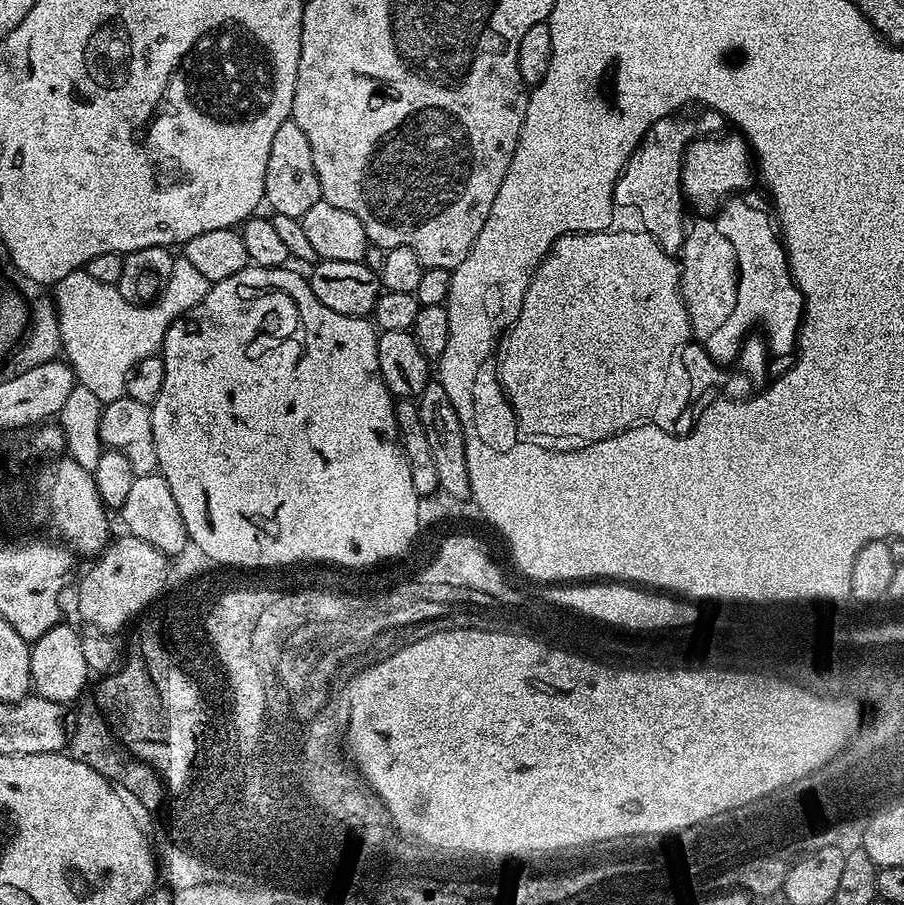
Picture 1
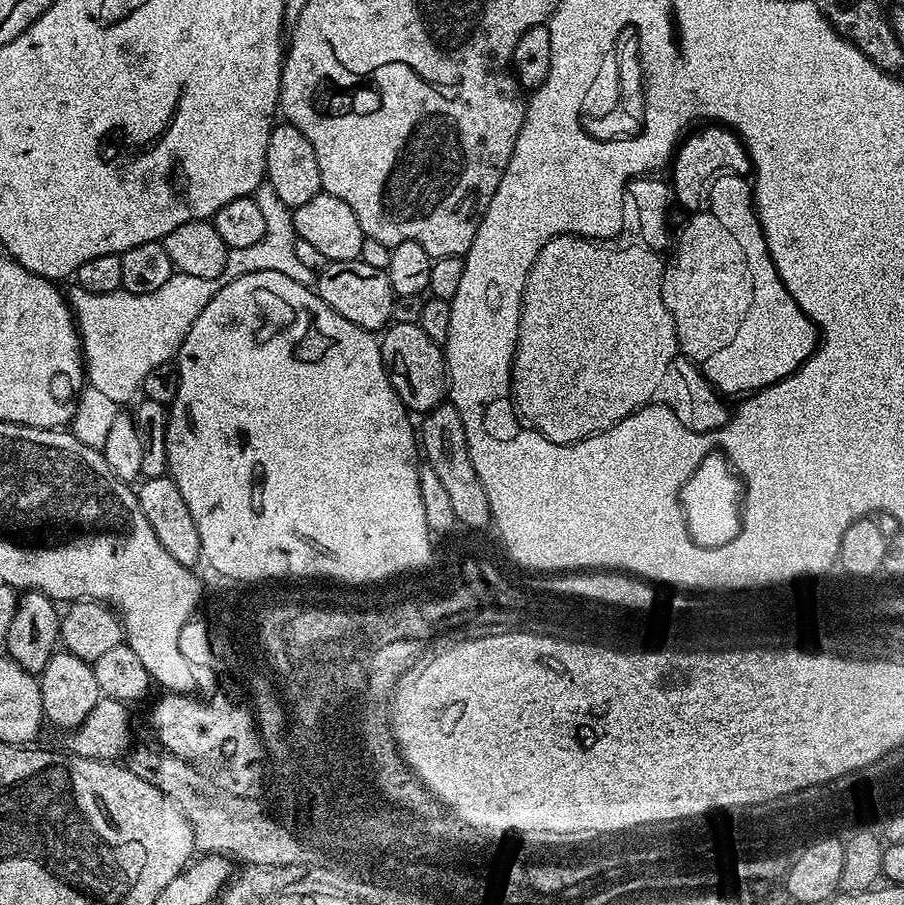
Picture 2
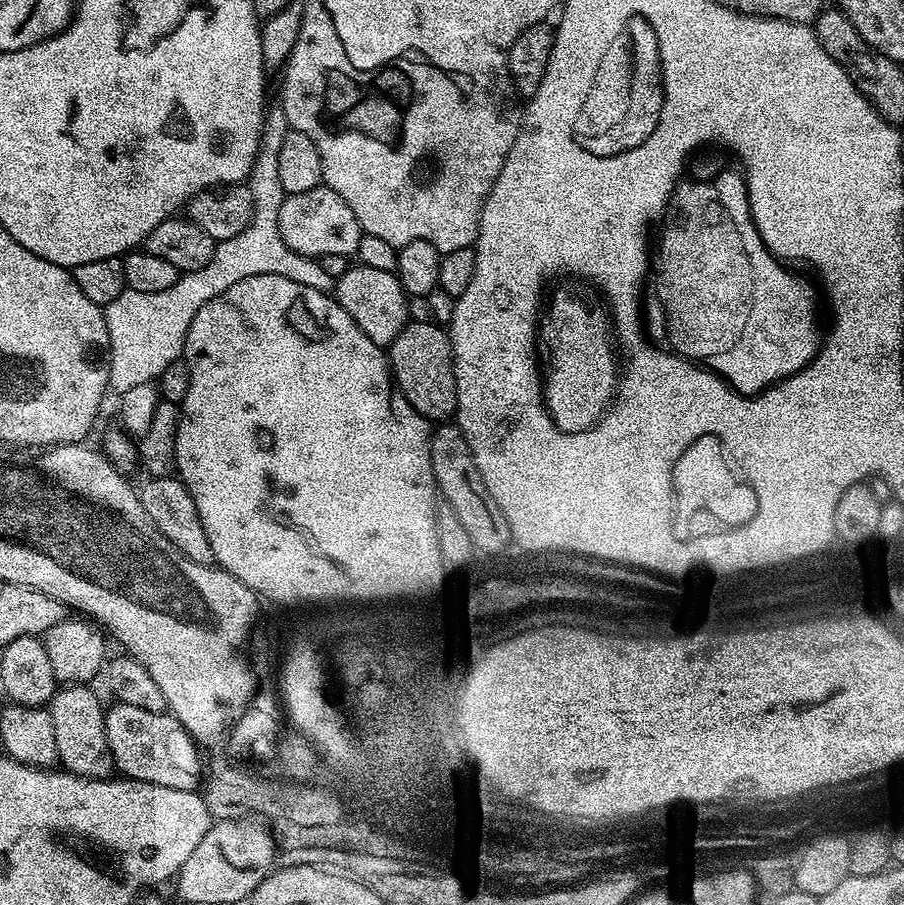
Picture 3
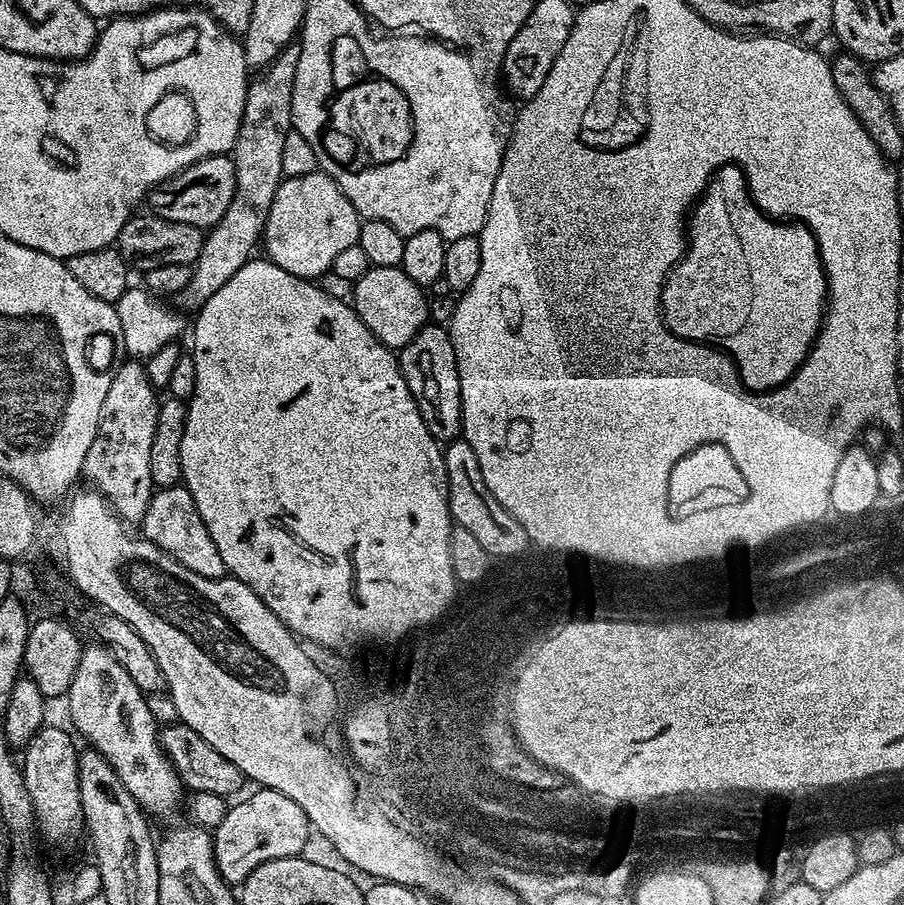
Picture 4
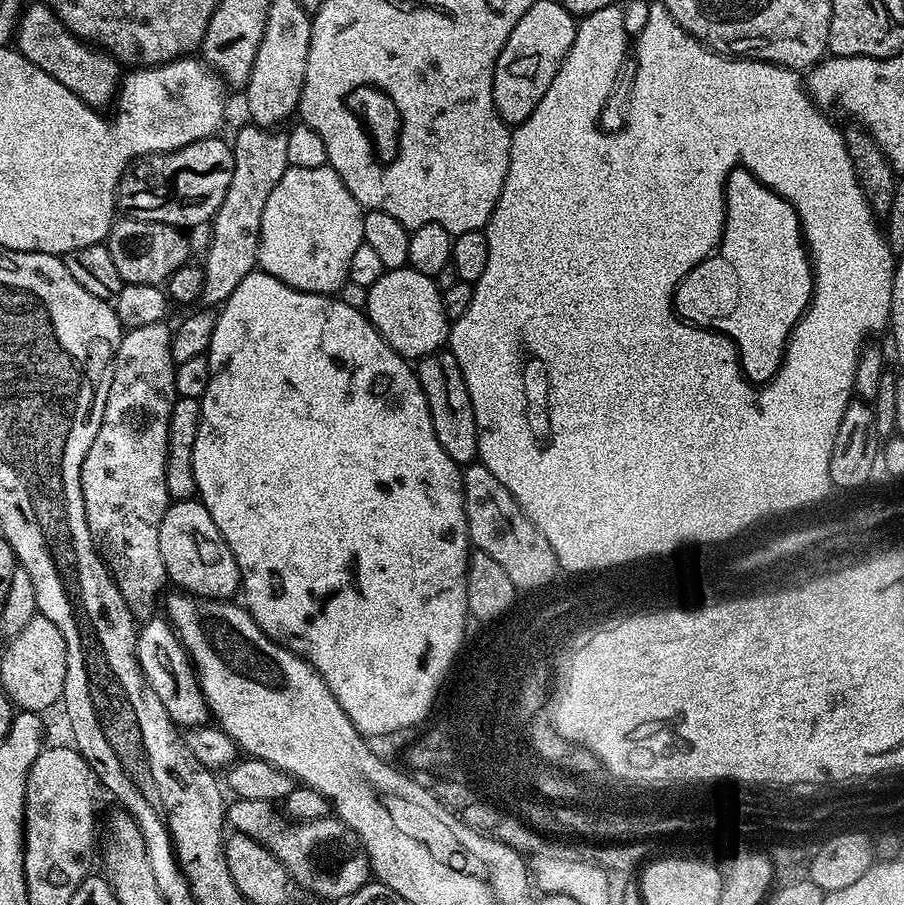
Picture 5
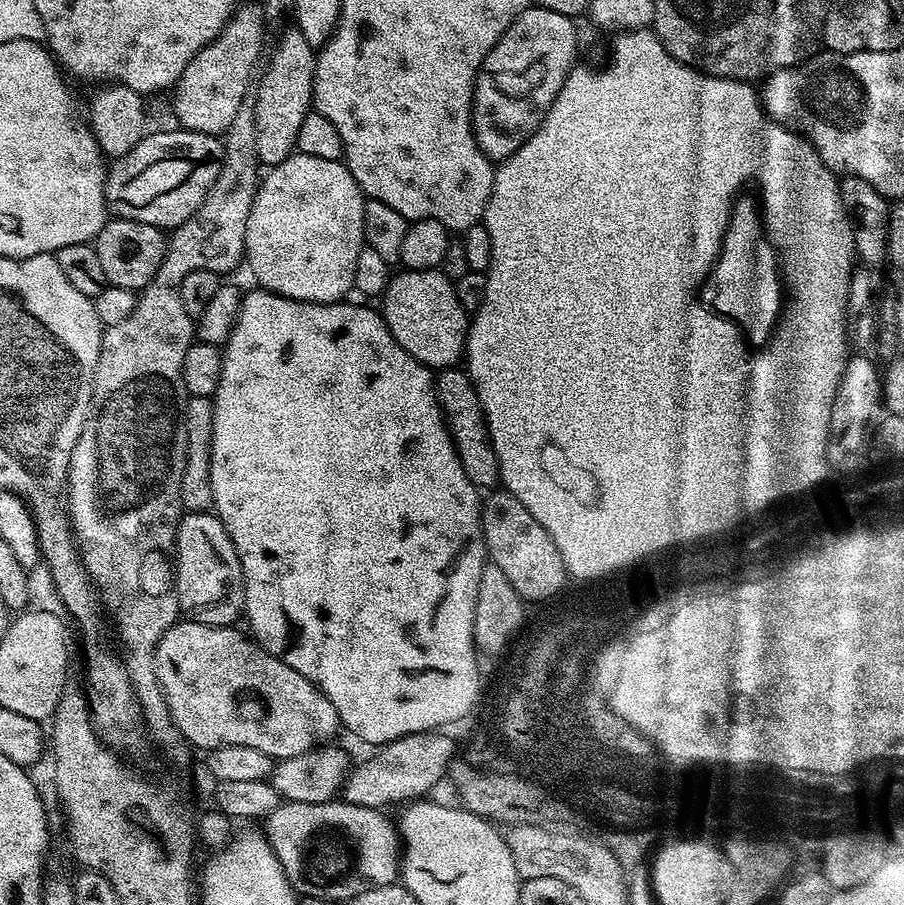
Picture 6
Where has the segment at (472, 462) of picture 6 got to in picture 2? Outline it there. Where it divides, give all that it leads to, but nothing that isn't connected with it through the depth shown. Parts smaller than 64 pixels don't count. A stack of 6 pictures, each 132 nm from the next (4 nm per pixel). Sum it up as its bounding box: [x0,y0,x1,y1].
[380,323,448,414]

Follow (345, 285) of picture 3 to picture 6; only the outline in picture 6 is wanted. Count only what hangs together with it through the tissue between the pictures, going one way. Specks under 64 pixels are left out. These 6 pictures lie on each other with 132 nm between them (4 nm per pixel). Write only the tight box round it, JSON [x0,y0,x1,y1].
[382,270,470,370]

